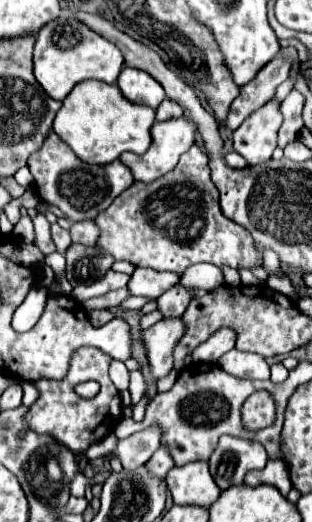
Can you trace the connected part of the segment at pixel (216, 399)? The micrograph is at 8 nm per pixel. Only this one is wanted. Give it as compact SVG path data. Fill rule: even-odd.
M189 364L189 370L179 372L175 386L169 392L159 392L149 404L145 418L141 422L135 420L121 420L115 428L115 434L119 438L127 438L139 430L145 430L147 426L159 424L163 430L163 444L169 446L175 466L185 466L195 460L209 460L213 450L217 448L217 442L223 434L245 438L245 440L257 440L265 446L269 458L281 458L279 454L279 432L281 432L281 422L283 422L283 410L287 398L293 394L293 384L283 382L283 384L273 384L271 380L239 380L231 374L225 374L217 364ZM257 390L267 390L273 394L277 400L277 406L281 410L277 422L265 430L251 432L241 426L241 406Z

